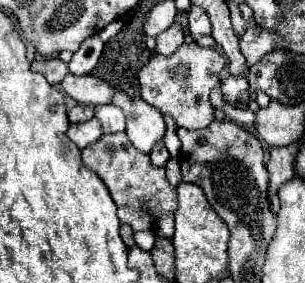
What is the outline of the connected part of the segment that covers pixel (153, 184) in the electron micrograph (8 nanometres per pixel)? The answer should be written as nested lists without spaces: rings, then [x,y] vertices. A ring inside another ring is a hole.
[[[126,133],[102,135],[100,141],[82,149],[82,161],[86,167],[98,173],[100,179],[106,183],[118,207],[120,221],[130,225],[134,231],[154,229],[156,221],[162,215],[176,213],[178,195],[176,195],[176,189],[166,179],[166,167],[152,165],[150,155],[136,151],[134,145],[128,141]],[[150,213],[152,213],[152,223],[150,223]]]

